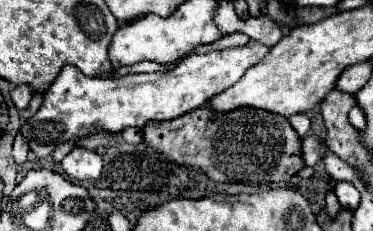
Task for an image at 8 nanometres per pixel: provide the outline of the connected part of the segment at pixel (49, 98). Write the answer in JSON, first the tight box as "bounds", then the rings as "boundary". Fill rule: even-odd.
{"bounds":[22,40,268,158],"boundary":[[[250,40],[240,48],[228,48],[210,54],[192,54],[168,72],[130,74],[114,78],[88,78],[76,66],[68,64],[44,92],[44,102],[38,112],[26,124],[22,124],[22,138],[38,158],[46,158],[58,144],[92,134],[96,128],[120,134],[120,130],[126,126],[142,128],[148,120],[178,118],[194,108],[204,106],[212,96],[236,84],[244,76],[244,72],[256,66],[268,52],[268,46]]]}

